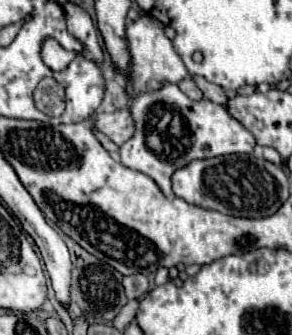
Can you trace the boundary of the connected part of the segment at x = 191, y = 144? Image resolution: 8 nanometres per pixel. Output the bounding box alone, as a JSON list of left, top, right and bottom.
[120,85,256,197]

